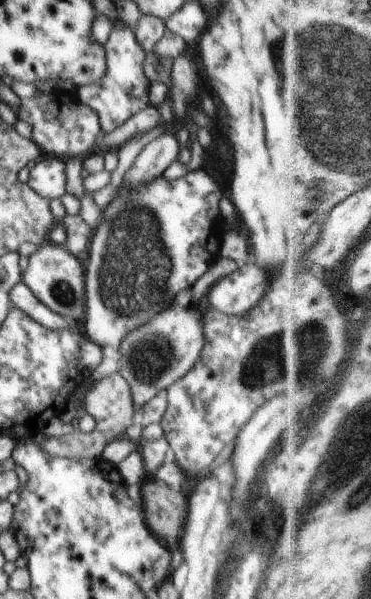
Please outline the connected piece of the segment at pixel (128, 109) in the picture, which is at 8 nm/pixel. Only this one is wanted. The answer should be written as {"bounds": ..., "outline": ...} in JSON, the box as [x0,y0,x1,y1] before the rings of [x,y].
{"bounds":[73,17,150,134],"outline":[[[119,17],[115,19],[108,41],[103,47],[106,56],[104,78],[77,87],[73,97],[93,109],[98,116],[101,130],[109,134],[150,105],[150,82],[144,71],[149,53],[144,51],[144,48],[137,42],[134,31]]]}

